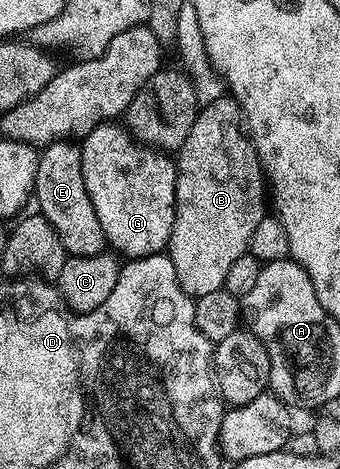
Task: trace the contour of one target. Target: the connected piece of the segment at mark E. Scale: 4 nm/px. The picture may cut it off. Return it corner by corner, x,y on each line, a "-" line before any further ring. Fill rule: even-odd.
56,141
42,148
33,192
33,203
39,206
36,207
38,214
53,225
68,256
97,255
107,247
101,221
97,221
97,209
93,209
93,201
89,201
89,193
85,189
79,149
80,144
75,141

